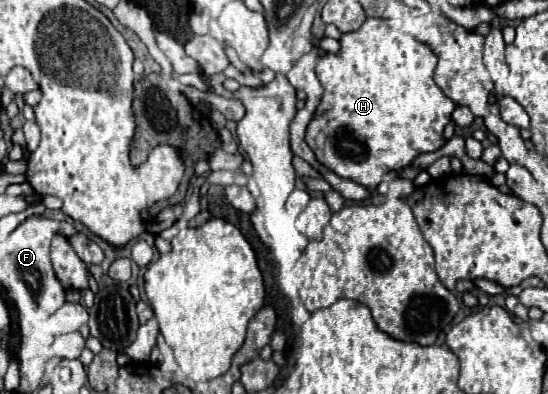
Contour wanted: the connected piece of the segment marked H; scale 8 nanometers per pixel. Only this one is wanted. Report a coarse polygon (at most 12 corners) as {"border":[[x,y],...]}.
{"border":[[377,18],[317,60],[315,156],[375,190],[445,146],[437,56]]}

